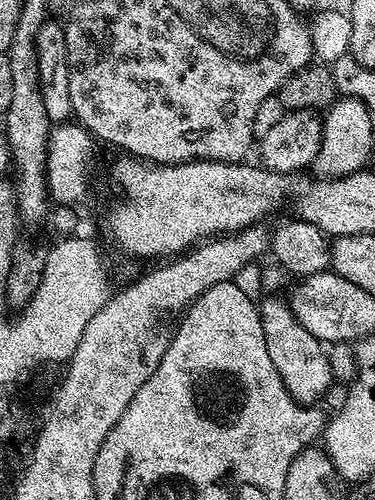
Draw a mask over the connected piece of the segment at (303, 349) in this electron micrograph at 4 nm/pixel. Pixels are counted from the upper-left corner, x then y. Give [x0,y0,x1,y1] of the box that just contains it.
[259,297,333,404]

